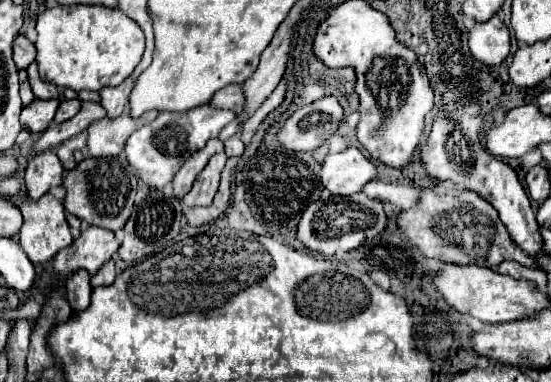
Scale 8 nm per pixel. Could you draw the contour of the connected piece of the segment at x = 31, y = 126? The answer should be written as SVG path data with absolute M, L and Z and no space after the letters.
M33 100L21 112L21 126L33 134L45 132L57 112L59 100Z

